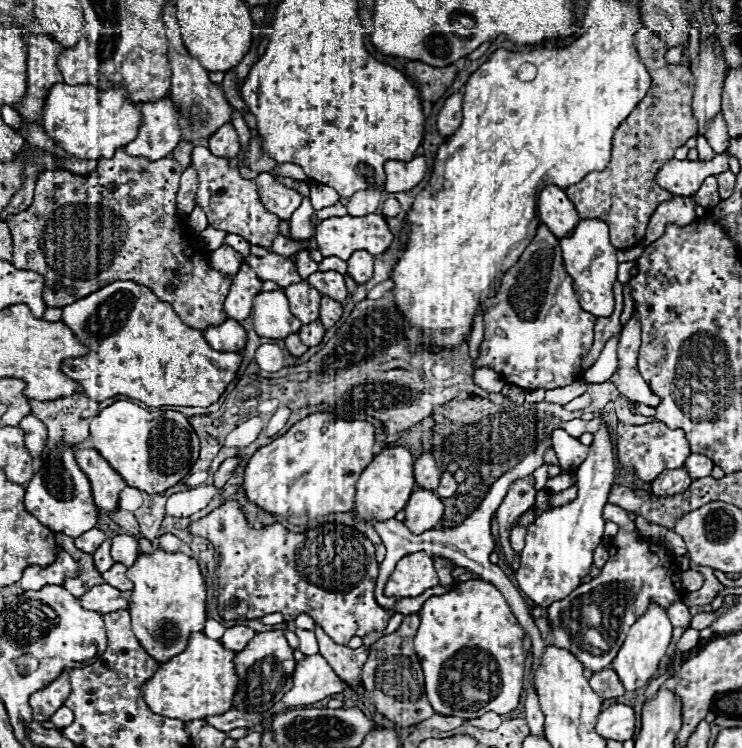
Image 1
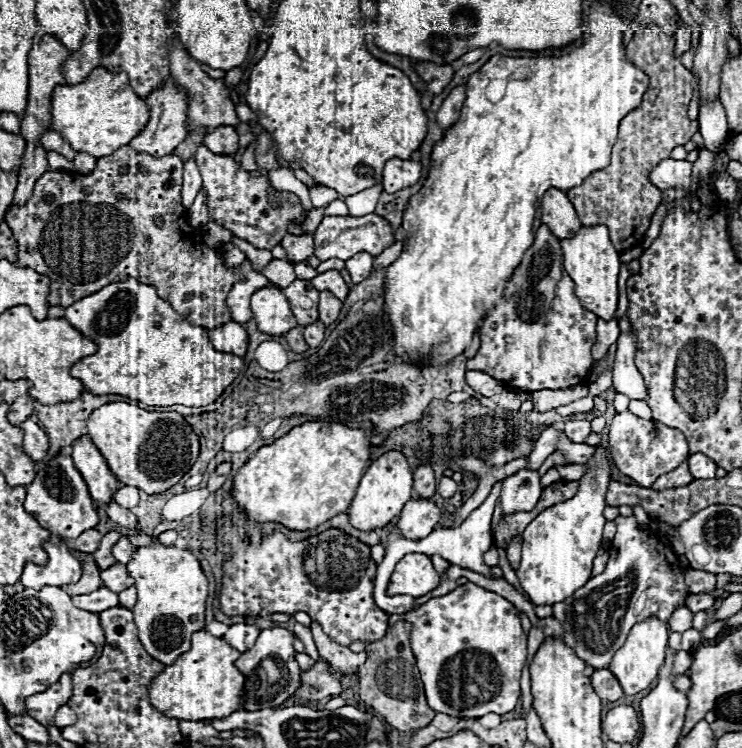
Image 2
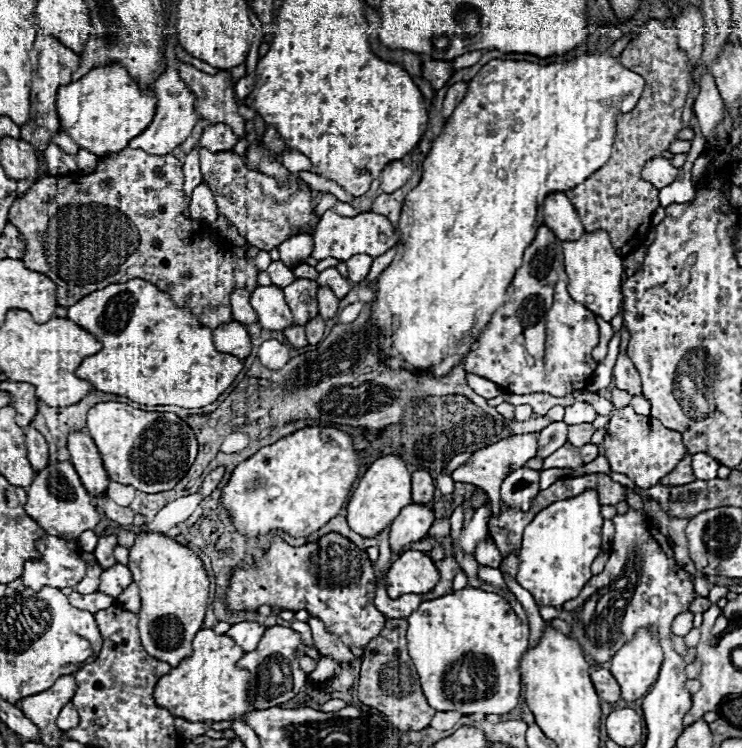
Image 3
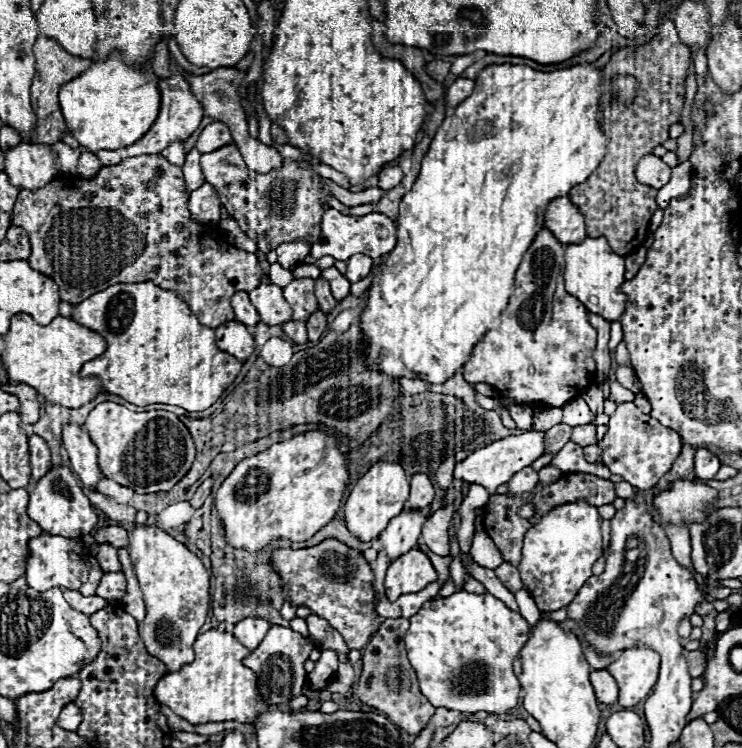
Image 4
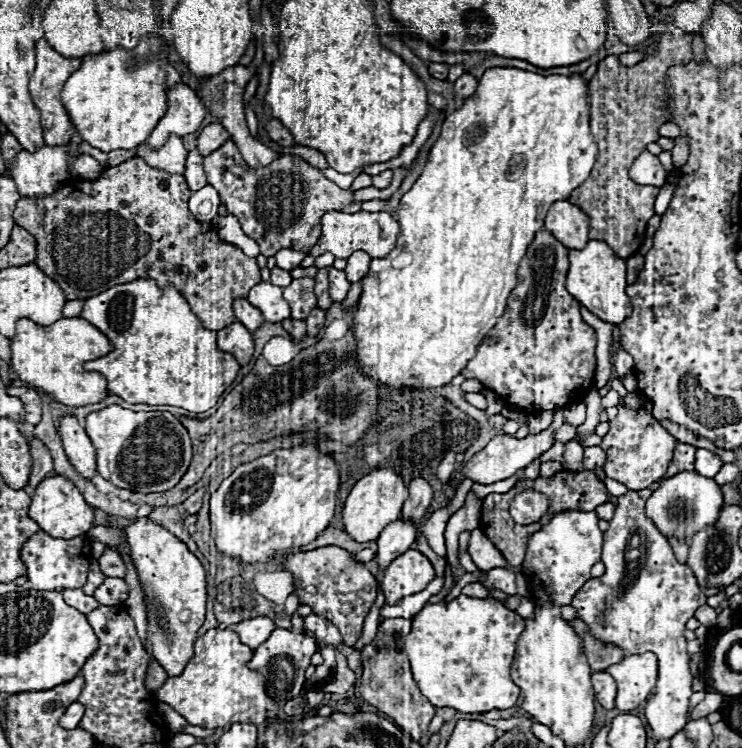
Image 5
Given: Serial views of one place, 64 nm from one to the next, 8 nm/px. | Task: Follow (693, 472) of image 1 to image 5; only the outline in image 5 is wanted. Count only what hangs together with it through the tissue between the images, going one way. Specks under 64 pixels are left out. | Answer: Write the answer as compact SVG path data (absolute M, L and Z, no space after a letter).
M696 450L696 472L702 474L702 476L708 476L708 478L714 478L718 474L718 470L722 468L722 460L716 452L710 452L710 450Z

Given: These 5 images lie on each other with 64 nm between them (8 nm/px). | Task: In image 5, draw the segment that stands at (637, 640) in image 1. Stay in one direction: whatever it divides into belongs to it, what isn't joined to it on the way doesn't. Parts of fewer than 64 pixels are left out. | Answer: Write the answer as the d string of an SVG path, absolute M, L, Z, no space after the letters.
M632 654L622 662L610 666L606 670L616 680L616 708L618 710L634 710L640 702L648 700L656 690L658 678L658 662L656 656Z

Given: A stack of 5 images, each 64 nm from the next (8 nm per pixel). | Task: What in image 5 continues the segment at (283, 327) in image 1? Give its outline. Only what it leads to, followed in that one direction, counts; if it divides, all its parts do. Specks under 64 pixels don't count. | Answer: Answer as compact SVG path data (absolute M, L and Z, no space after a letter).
M270 282L256 284L248 294L248 302L252 306L258 306L258 310L264 314L266 322L282 322L282 320L290 318L290 306L282 298L282 288L274 286Z

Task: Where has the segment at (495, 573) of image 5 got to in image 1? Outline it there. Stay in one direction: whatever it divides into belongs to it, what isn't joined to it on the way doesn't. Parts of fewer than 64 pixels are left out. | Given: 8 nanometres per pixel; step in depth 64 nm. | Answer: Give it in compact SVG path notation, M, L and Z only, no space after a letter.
M516 526L514 534L510 534L510 544L516 554L520 554L524 548L524 534L526 534L526 528L522 528L522 526Z

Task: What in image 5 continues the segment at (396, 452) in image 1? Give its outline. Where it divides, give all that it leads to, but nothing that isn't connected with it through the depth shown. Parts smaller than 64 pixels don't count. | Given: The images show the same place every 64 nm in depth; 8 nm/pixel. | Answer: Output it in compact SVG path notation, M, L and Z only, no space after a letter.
M380 468L364 476L354 484L350 490L346 504L344 504L344 530L356 540L356 542L374 542L378 534L388 526L390 522L400 518L402 504L408 498L408 490L402 482L402 478L392 468Z

